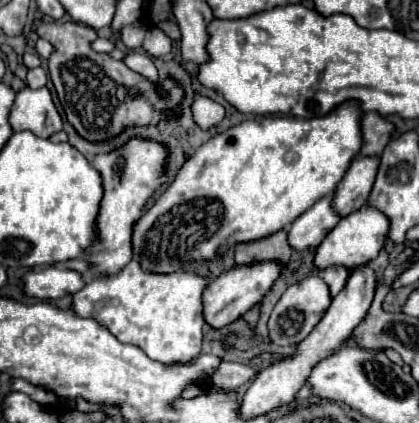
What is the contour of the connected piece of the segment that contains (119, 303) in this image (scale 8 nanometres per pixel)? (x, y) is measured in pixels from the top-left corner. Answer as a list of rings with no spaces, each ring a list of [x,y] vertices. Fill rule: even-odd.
[[[131,260],[115,276],[99,276],[73,294],[71,310],[79,318],[93,318],[125,344],[141,348],[151,360],[161,364],[189,364],[201,354],[203,306],[201,292],[207,280],[191,272],[175,272],[171,276],[149,274]]]

